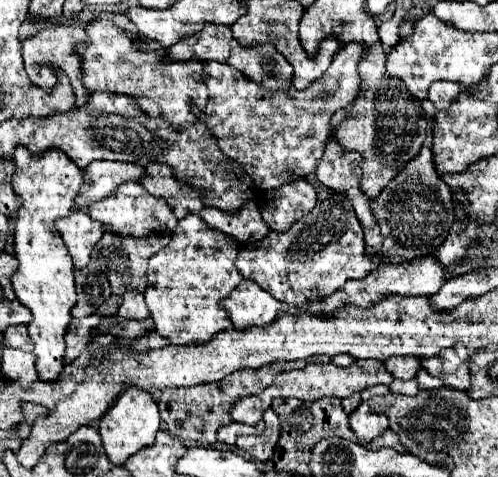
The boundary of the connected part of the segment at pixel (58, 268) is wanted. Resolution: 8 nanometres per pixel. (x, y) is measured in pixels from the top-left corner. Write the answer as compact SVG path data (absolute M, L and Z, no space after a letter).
M16 147L14 159L16 171L12 177L12 187L22 197L22 207L18 209L14 231L14 249L20 267L12 277L12 285L20 303L28 307L34 317L34 321L28 325L28 335L34 341L38 379L54 383L64 367L64 335L72 321L70 311L76 305L72 257L68 255L54 221L72 211L74 197L82 185L82 171L66 153L58 149L34 155L24 147Z

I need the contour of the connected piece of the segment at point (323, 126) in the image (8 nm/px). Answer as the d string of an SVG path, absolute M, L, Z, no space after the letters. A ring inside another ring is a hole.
M348 43L348 47L334 57L322 79L304 91L296 91L294 85L290 85L286 93L264 91L226 63L204 63L204 83L210 97L198 117L218 139L224 155L238 161L262 191L284 185L290 175L306 177L324 155L332 115L346 107L358 93L360 77L356 75L356 63L360 63L360 51L364 51L360 43Z

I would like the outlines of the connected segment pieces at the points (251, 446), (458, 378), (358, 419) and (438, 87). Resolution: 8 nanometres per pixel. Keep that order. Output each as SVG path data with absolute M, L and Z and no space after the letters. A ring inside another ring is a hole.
M272 411L272 417L264 415L266 429L262 435L250 435L250 437L238 437L236 447L250 453L256 461L268 461L276 449L278 437L280 437L280 417Z
M456 343L456 347L440 351L440 355L432 359L422 359L422 367L434 377L442 377L446 387L468 391L470 385L468 361L470 361L470 351L466 347L460 347L460 343Z
M362 401L358 409L350 415L350 429L358 435L362 443L368 443L388 429L388 419L384 415L370 413L368 403Z
M436 81L436 83L430 87L428 99L436 105L436 109L440 109L440 107L448 107L448 103L452 103L460 91L466 91L466 89L460 87L458 83Z

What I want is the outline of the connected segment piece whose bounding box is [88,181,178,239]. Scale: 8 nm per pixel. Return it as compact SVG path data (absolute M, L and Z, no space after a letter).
M126 181L118 187L118 191L114 191L108 199L100 199L96 203L90 205L88 215L100 223L112 225L114 231L118 231L120 235L132 235L132 237L148 237L154 231L174 231L178 221L174 217L174 213L168 209L168 205L162 199L156 199L154 195L150 195L140 183L134 181Z

